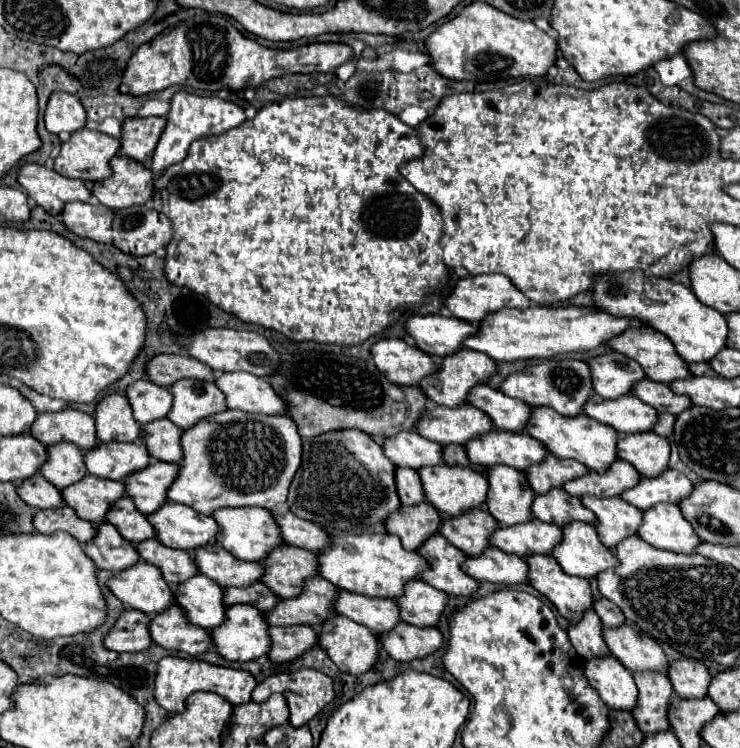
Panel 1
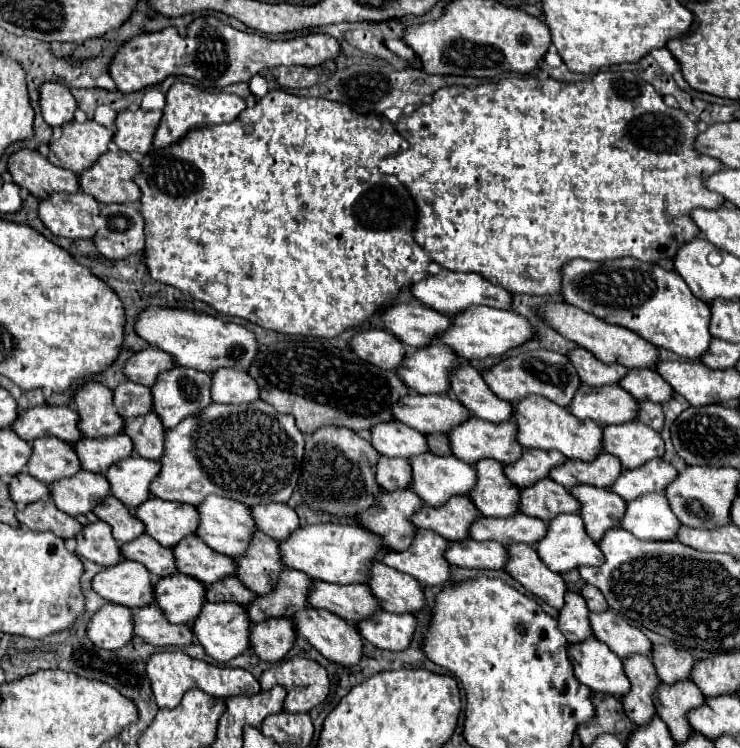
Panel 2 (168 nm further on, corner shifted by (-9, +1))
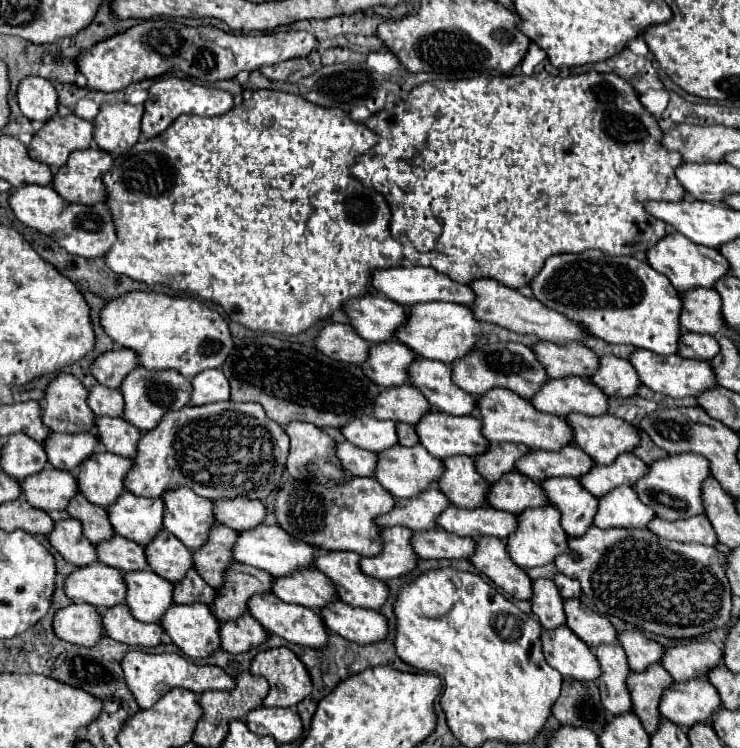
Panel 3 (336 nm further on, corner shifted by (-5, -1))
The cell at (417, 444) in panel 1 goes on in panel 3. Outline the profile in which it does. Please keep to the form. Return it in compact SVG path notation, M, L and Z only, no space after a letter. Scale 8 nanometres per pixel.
M374 417L352 419L348 425L340 427L340 433L356 447L380 453L398 443L396 421L380 421Z

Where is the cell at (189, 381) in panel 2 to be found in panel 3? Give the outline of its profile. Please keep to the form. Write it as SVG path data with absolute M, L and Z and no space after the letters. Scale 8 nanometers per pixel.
M136 367L128 373L128 377L120 385L120 393L124 397L124 413L122 419L130 425L136 425L140 431L154 429L164 413L182 409L190 401L192 385L186 377L176 371L148 371L144 367Z

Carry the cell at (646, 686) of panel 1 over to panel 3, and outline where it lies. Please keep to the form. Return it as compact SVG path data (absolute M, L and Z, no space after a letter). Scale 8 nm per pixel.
M598 645L594 649L598 665L602 669L602 677L598 683L602 705L612 715L622 715L632 711L630 693L626 687L626 677L630 673L628 661L624 657L624 649L620 645Z

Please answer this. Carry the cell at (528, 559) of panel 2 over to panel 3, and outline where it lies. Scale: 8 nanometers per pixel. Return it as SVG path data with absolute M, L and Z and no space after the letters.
M474 537L476 557L468 561L514 599L530 599L532 579L508 557L506 543L498 537Z

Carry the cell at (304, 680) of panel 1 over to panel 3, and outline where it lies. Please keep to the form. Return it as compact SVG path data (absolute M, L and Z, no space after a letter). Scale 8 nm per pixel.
M288 647L260 651L250 665L252 675L262 675L270 683L264 707L296 707L310 691L312 681L302 661Z

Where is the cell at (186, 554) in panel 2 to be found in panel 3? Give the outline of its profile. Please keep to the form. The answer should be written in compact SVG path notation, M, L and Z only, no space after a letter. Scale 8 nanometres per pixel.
M164 529L156 533L154 541L144 545L144 555L148 557L148 567L172 583L192 569L192 551Z

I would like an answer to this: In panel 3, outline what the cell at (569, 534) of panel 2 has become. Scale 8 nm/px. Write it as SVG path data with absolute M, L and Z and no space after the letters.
M546 505L542 509L526 509L524 513L518 515L518 527L516 527L516 531L512 535L508 535L508 539L506 539L506 543L508 543L508 555L522 569L526 569L526 567L538 567L538 565L548 565L548 563L554 561L556 555L568 553L566 537L568 535L560 527L560 511L556 507Z

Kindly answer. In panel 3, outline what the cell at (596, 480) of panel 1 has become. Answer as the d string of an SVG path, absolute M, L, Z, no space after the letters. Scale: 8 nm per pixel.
M566 445L560 451L528 451L528 457L520 457L516 471L528 475L532 481L540 483L548 477L582 477L584 473L590 471L594 461L576 445Z

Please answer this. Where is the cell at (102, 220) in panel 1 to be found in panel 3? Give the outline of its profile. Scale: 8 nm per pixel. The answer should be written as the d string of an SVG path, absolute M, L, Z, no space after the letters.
M24 185L24 187L12 189L8 203L12 213L24 225L36 231L42 231L46 235L52 233L56 217L62 213L66 205L62 197L58 197L58 193L50 185L48 187Z

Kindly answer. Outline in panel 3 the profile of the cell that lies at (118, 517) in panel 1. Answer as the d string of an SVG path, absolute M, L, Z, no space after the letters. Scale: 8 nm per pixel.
M84 495L72 497L72 501L66 507L68 515L72 519L78 519L82 523L82 533L88 541L106 541L114 535L114 529L108 525L108 513L104 507L90 503Z

